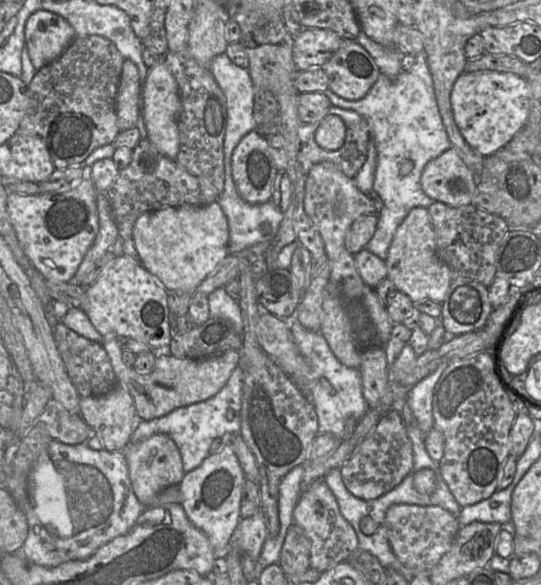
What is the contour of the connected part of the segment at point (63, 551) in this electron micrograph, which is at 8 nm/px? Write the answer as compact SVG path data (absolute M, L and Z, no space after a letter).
M52 440L45 452L37 459L30 474L30 498L35 515L43 527L39 529L38 525L35 528L29 528L27 538L20 550L21 555L28 561L45 567L56 567L60 564L82 560L91 556L99 547L113 538L125 533L137 520L138 516L145 508L137 500L129 478L127 460L122 451L109 452L106 450L94 451L86 446L86 444L68 445L56 440Z

